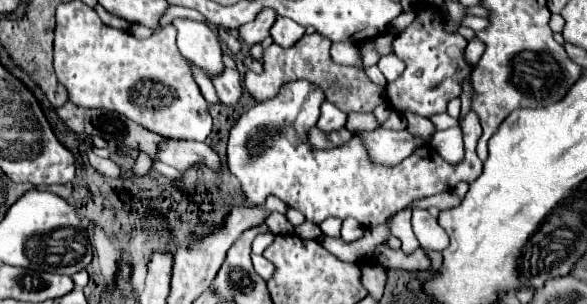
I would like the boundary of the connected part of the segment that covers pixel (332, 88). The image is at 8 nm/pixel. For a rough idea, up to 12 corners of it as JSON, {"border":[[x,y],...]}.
{"border":[[331,41],[271,45],[265,71],[243,85],[257,101],[307,79],[343,113],[373,111],[385,89],[359,67],[335,65]]}

